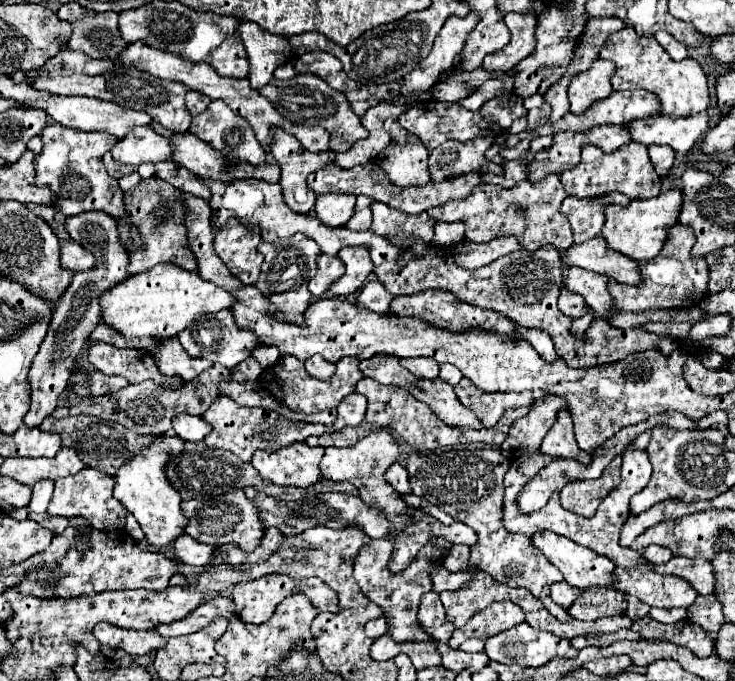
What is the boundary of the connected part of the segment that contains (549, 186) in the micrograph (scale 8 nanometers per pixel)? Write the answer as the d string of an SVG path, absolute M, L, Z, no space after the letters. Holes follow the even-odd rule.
M547 175L543 181L521 181L511 189L499 187L499 185L481 185L471 193L467 199L455 199L447 201L445 205L437 205L431 209L431 215L439 221L463 221L465 223L465 239L483 243L491 241L499 235L513 235L523 249L535 251L543 245L553 247L571 247L573 235L567 217L561 213L561 203L567 197L563 193L563 185L559 181L559 175ZM483 211L493 211L483 219Z

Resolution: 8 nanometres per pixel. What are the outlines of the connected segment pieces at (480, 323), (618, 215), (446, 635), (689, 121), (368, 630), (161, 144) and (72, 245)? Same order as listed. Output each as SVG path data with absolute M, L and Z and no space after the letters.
M429 289L429 291L421 291L415 295L403 295L403 297L395 297L391 301L391 309L389 313L393 315L417 315L437 327L449 329L449 331L463 331L463 329L471 329L471 327L483 327L483 329L493 329L499 331L501 335L509 335L513 339L519 339L519 335L515 333L515 325L511 319L503 317L501 313L495 311L487 311L487 309L479 309L475 305L457 301L451 293L441 291L441 289Z
M673 187L651 199L633 199L627 207L607 205L605 225L603 225L603 237L605 237L607 245L635 261L653 259L663 249L669 229L677 223L677 217L681 211L681 201L683 201L681 189Z
M445 622L444 625L436 629L427 629L426 632L437 641L446 642L450 639L454 626L451 622Z
M699 113L695 117L647 117L643 121L633 121L629 125L631 139L643 145L669 145L677 153L687 153L697 139L709 131L709 115Z
M377 617L377 619L367 621L367 625L365 625L363 631L365 631L367 637L371 637L371 639L379 639L379 637L385 635L385 631L387 631L387 621L385 621L385 617Z
M139 125L113 145L111 155L119 163L159 163L171 159L171 145L167 137L155 133L149 125Z
M73 239L61 241L59 251L61 251L61 265L63 265L63 269L81 271L81 269L91 269L95 265L95 257L85 247L75 243Z

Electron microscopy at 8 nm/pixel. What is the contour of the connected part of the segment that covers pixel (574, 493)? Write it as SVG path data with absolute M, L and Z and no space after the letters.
M617 455L599 479L571 481L561 489L561 505L577 515L593 517L599 503L621 483L621 455Z

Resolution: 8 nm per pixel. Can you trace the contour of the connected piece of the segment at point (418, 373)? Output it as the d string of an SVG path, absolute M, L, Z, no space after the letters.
M409 357L409 359L401 359L401 365L405 365L405 369L409 369L415 377L437 379L437 375L439 375L439 365L431 357Z

